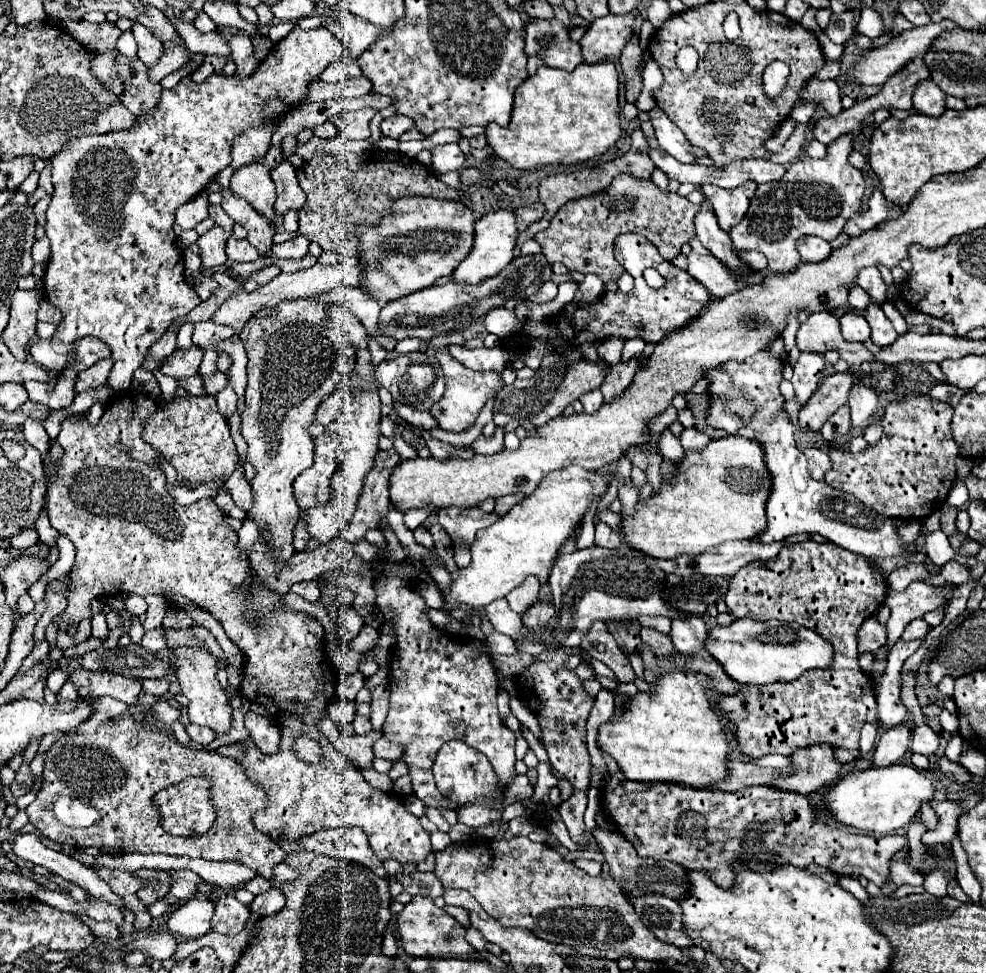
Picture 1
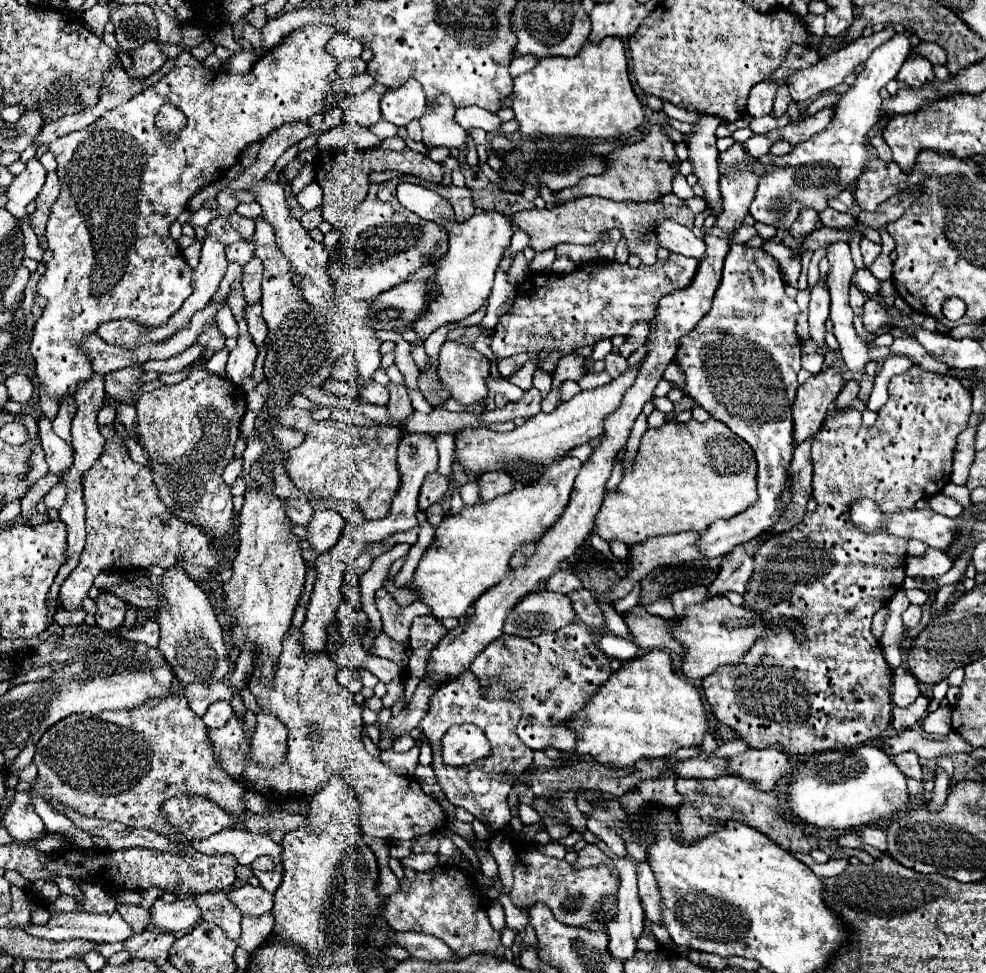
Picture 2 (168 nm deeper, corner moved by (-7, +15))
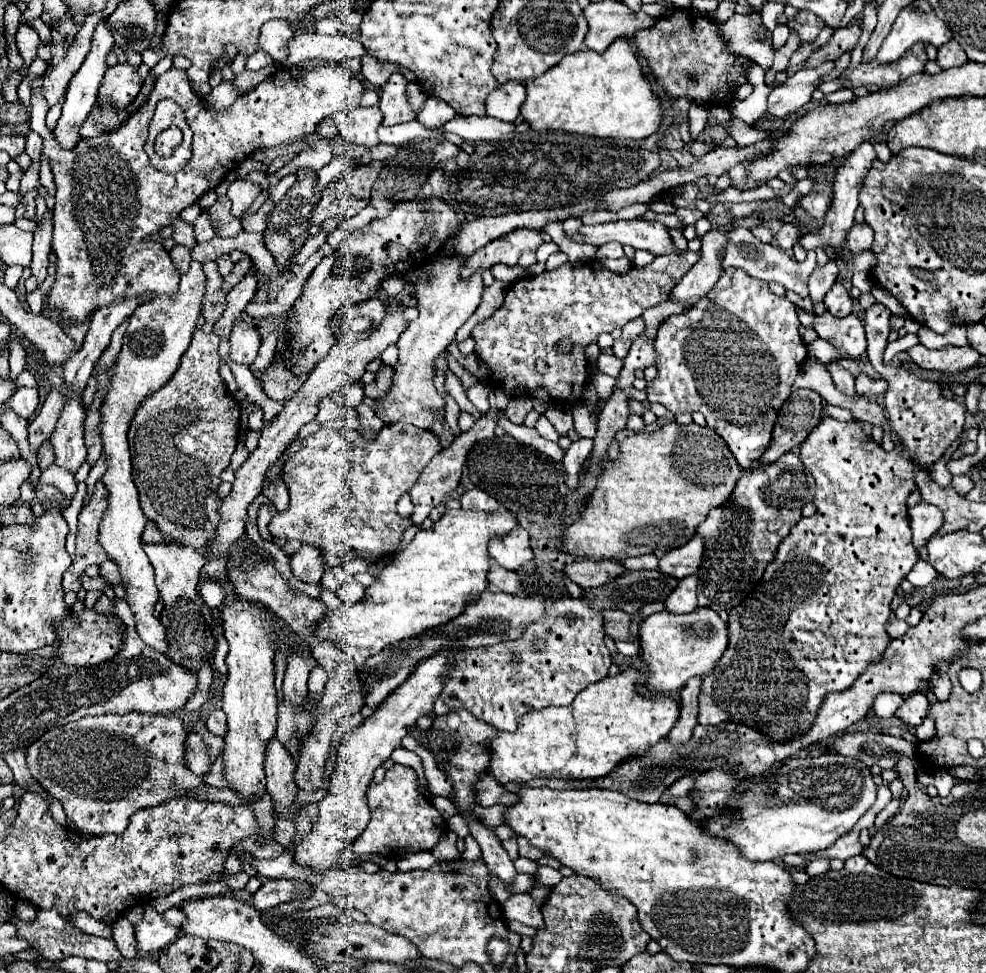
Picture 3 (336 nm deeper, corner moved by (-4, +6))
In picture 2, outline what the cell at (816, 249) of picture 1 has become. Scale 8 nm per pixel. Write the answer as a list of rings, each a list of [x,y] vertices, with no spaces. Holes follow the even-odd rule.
[[[804,210],[802,216],[798,216],[798,220],[790,226],[790,234],[792,234],[794,238],[806,238],[810,232],[816,230],[818,220],[820,220],[818,212],[814,212],[814,210]]]

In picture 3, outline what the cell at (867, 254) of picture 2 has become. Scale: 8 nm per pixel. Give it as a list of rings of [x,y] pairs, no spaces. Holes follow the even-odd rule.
[[[857,223],[851,227],[851,233],[847,233],[847,247],[851,253],[861,253],[871,249],[873,243],[873,229],[867,223]]]

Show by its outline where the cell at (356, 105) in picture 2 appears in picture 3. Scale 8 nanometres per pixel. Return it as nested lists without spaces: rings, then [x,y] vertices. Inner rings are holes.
[[[357,107],[353,111],[337,111],[331,115],[331,119],[339,127],[339,135],[345,141],[363,147],[379,145],[377,127],[383,121],[383,113],[379,107]]]

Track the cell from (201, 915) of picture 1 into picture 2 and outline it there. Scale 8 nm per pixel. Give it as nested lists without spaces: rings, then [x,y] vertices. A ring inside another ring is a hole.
[[[194,896],[180,898],[172,904],[164,904],[160,898],[152,904],[152,924],[166,932],[188,932],[200,922],[202,912],[194,904]]]

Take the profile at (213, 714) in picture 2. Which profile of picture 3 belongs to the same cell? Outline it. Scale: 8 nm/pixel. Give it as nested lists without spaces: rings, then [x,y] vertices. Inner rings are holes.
[[[221,709],[211,711],[209,719],[207,719],[207,729],[219,737],[225,737],[227,733],[227,721],[225,721],[225,713]]]

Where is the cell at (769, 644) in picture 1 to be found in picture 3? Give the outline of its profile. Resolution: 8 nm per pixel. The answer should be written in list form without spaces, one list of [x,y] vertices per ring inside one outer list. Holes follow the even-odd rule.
[[[697,607],[687,615],[667,611],[653,613],[639,623],[641,661],[647,665],[645,687],[663,695],[681,689],[691,677],[707,677],[727,649],[727,623],[709,607]]]

